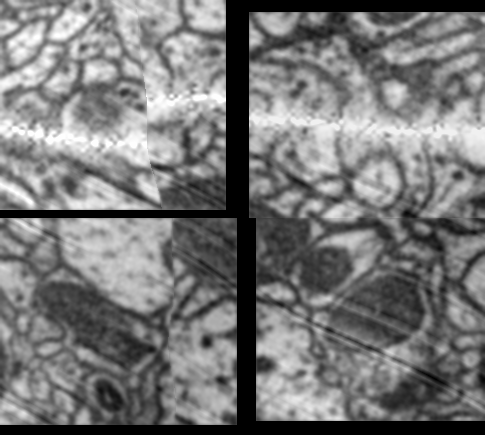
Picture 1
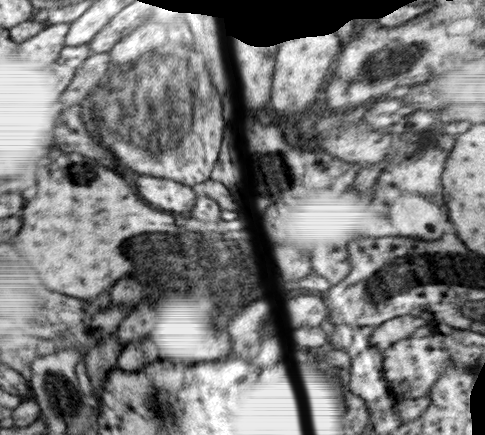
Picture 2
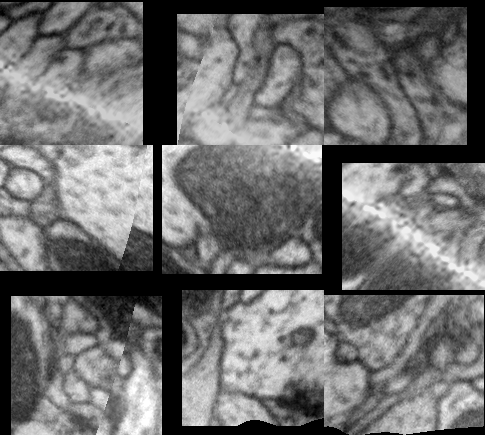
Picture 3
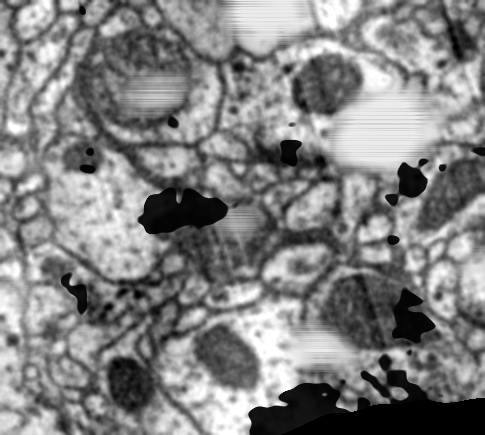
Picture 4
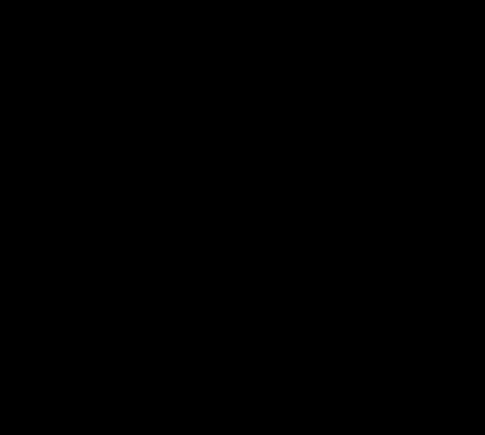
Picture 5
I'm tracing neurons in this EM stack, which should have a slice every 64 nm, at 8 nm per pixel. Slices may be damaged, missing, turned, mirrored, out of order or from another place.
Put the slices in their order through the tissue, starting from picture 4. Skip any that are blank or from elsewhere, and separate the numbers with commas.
4, 2, 1, 3

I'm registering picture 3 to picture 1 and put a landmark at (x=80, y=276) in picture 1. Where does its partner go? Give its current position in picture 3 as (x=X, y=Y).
(x=80, y=229)

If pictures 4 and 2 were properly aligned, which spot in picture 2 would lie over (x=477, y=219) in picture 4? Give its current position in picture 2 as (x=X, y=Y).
(x=416, y=307)

